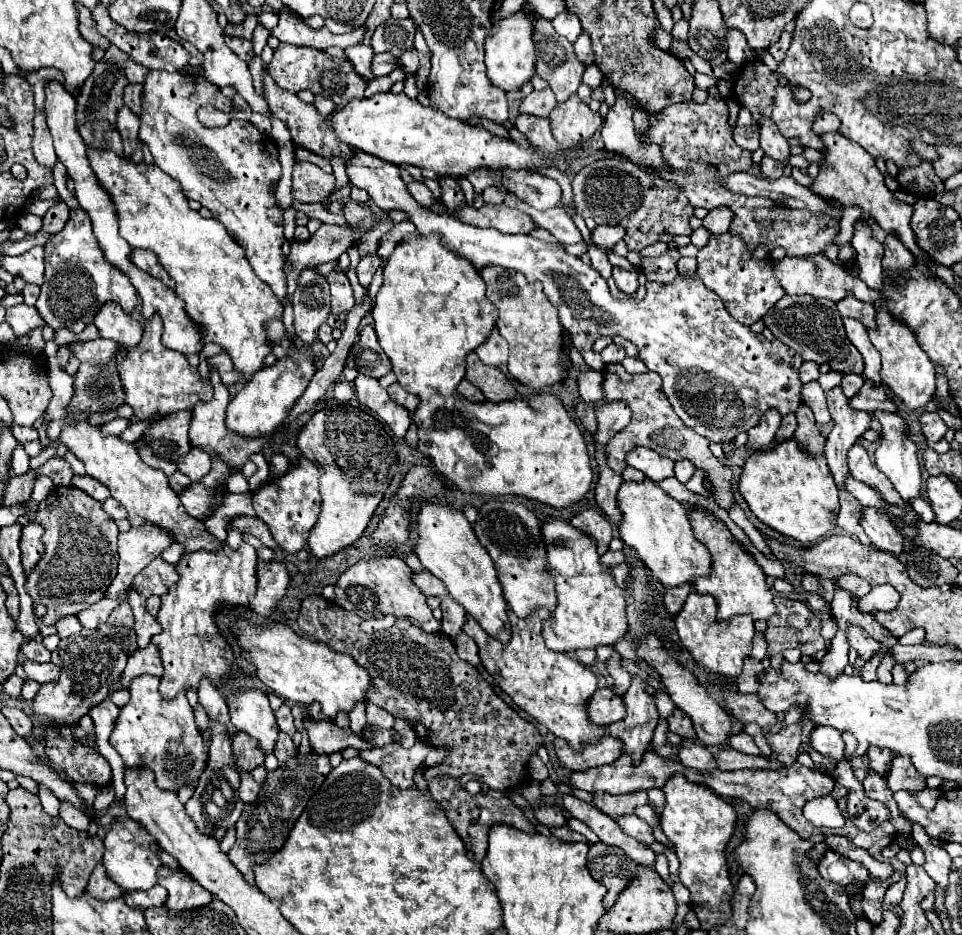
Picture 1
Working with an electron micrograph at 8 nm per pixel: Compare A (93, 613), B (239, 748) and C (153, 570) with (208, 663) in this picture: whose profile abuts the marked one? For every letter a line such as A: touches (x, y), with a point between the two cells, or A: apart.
A: apart
B: apart
C: touches (173, 584)

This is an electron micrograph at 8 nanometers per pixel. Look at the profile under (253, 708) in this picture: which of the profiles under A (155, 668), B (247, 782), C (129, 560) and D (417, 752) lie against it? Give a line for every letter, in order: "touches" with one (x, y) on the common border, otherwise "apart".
A: apart
B: apart
C: apart
D: apart

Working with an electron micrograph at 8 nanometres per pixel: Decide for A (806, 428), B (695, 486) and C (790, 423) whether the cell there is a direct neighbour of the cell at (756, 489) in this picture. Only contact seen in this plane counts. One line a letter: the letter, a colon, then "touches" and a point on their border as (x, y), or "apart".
A: touches (805, 448)
B: apart
C: touches (783, 440)

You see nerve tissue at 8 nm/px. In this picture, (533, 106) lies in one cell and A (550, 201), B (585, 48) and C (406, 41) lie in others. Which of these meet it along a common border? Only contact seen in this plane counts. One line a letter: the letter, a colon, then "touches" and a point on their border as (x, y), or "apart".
A: apart
B: apart
C: apart

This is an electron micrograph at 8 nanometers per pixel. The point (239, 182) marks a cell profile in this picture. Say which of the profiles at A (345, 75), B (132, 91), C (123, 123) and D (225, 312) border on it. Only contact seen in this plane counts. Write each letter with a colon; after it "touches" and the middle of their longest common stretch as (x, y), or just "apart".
A: apart
B: touches (141, 99)
C: touches (138, 127)
D: touches (248, 260)

